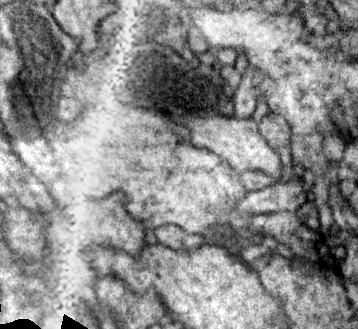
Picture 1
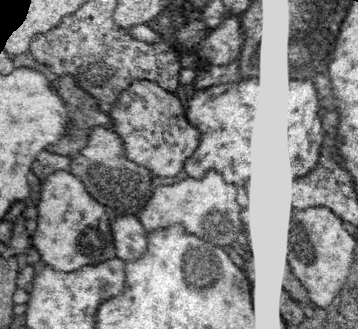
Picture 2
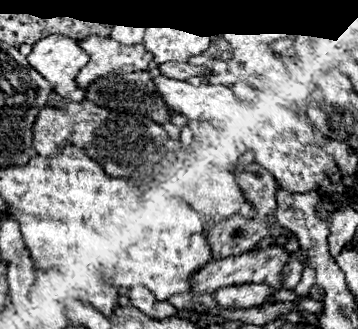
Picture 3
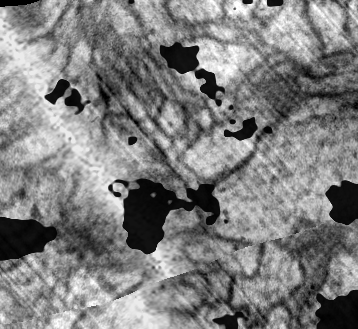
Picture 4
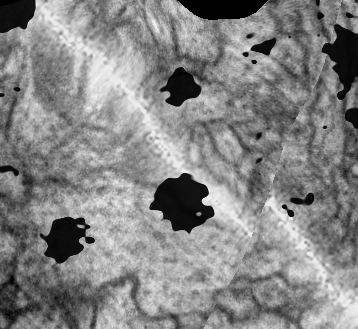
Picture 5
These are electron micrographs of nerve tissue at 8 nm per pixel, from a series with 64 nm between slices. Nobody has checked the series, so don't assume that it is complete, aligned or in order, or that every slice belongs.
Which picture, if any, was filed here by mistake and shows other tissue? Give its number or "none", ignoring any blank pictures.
2

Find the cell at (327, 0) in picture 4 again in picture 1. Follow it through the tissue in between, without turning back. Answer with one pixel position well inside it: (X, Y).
(87, 2)

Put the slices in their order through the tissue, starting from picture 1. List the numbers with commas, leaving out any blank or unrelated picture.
1, 3, 5, 4

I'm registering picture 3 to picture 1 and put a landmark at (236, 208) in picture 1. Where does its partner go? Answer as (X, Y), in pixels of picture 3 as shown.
(208, 280)

